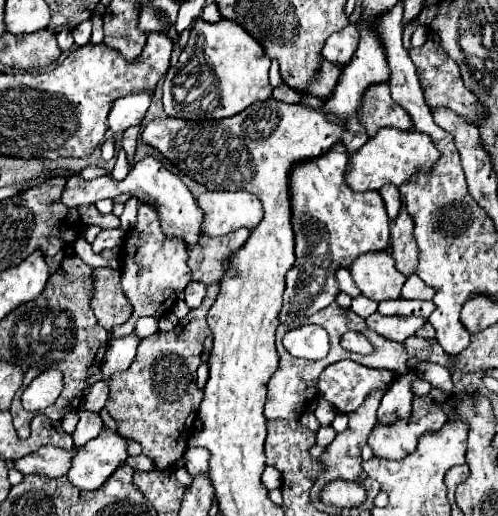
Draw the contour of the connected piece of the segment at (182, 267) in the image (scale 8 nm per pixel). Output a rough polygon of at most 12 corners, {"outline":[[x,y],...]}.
{"outline":[[140,205],[120,259],[134,307],[110,333],[142,315],[172,311],[190,283],[188,247],[164,235],[158,211]]}

